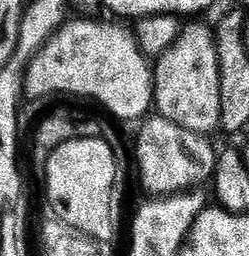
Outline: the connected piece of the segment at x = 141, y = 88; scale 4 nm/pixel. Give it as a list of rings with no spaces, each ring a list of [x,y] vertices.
[[[89,17],[79,18],[82,18],[79,22],[67,21],[34,55],[24,75],[25,97],[46,98],[49,94],[75,94],[78,98],[91,98],[92,101],[99,102],[111,114],[111,119],[123,118],[126,122],[135,121],[134,123],[145,119],[154,106],[154,72],[151,59],[142,53],[134,39],[133,29],[118,20],[89,22],[86,19]]]

